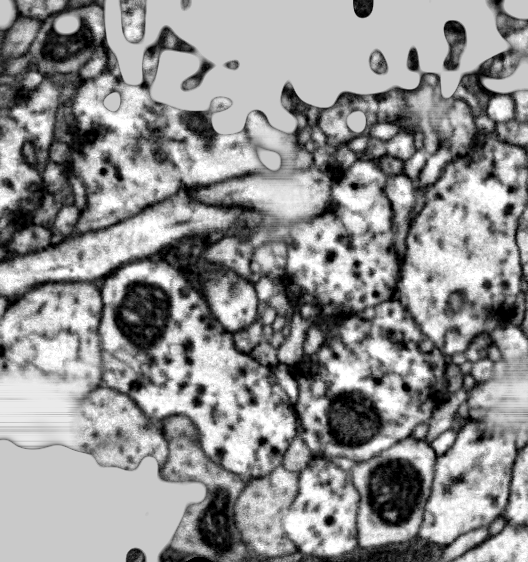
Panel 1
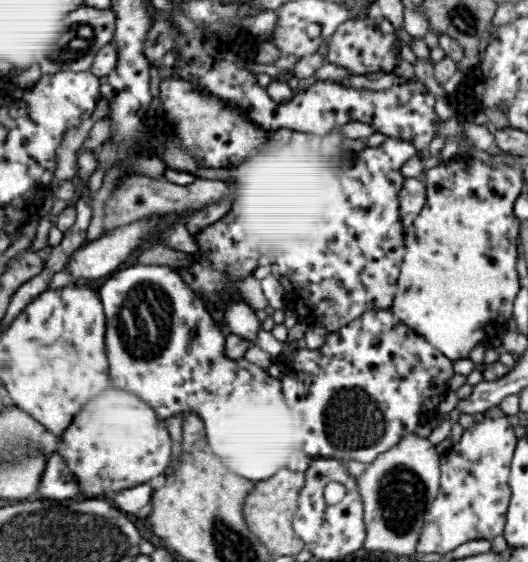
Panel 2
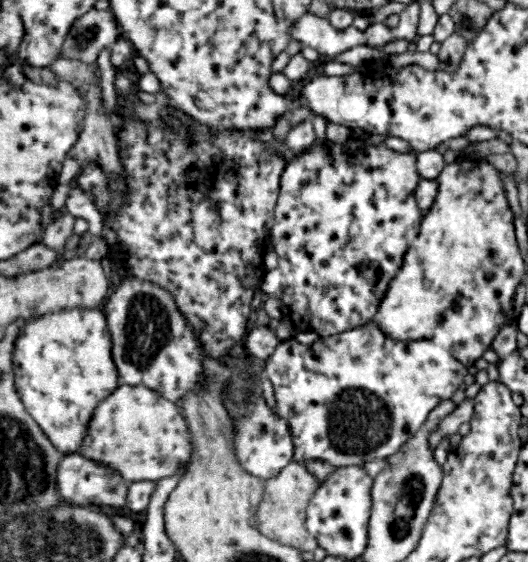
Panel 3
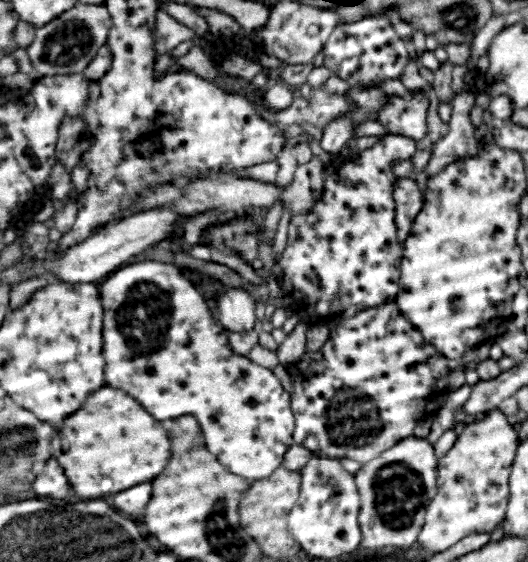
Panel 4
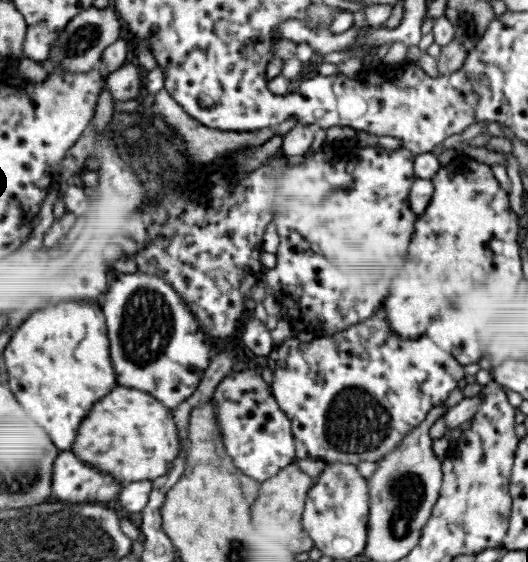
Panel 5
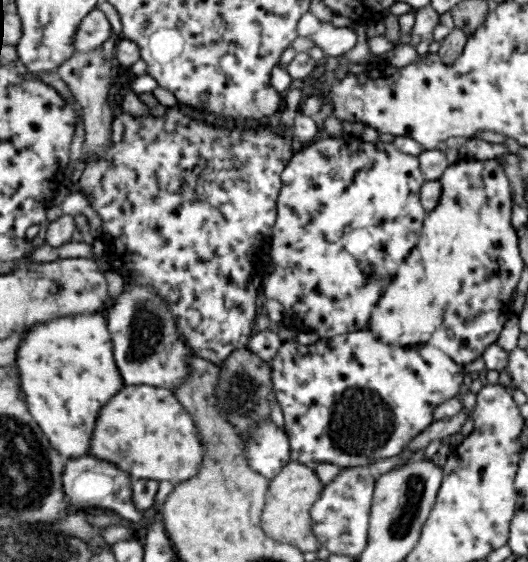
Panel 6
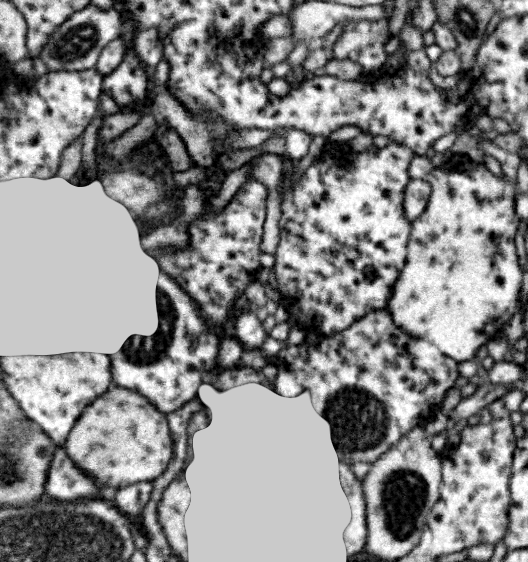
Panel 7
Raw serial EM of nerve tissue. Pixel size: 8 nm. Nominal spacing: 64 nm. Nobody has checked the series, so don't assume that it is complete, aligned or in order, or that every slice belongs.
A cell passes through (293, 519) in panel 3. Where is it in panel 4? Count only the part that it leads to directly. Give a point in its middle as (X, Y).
(265, 509)

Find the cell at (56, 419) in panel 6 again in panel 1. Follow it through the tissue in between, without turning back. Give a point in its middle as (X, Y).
(47, 351)

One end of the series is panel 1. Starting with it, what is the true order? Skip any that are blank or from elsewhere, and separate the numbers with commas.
1, 4, 2, 7, 5, 3, 6

